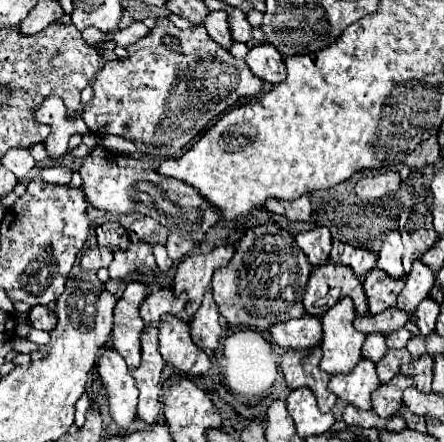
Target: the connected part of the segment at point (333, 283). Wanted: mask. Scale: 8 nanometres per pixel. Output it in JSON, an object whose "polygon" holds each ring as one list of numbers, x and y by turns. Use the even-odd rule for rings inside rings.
{"polygon":[[331,260,323,266,311,270,303,304,305,312,313,316,323,316,337,300,351,296,357,308,357,314,367,314,367,296,361,280,355,276,349,266,337,266]]}

